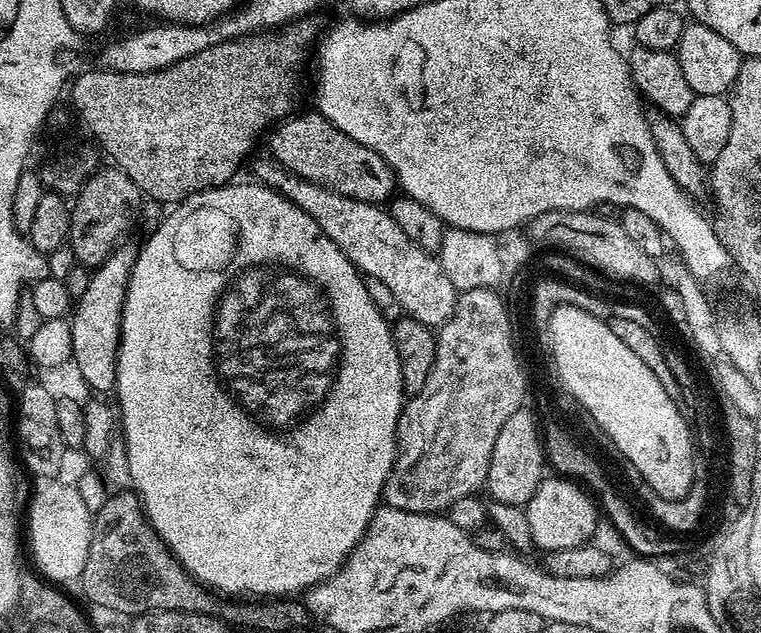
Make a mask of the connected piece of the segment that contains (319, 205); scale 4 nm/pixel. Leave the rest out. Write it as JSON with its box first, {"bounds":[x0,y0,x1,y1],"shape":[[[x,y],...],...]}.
{"bounds":[253,157,456,328],"shape":[[[255,157],[253,176],[259,183],[280,192],[306,210],[328,238],[350,258],[363,275],[378,280],[393,293],[403,313],[431,328],[438,328],[456,308],[456,287],[441,270],[439,261],[406,237],[398,222],[381,205],[346,198],[286,170],[271,157]]]}

